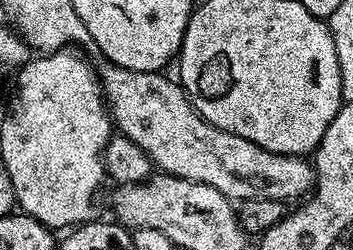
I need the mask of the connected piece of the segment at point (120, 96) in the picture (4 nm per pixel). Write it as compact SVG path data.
M107 61L101 64L98 78L115 130L130 137L163 174L210 185L233 201L254 197L299 200L313 190L316 172L307 158L270 153L246 137L210 125L192 108L188 94L175 78L167 79L167 74L158 71L122 69Z

